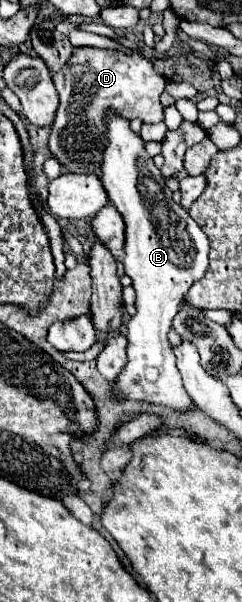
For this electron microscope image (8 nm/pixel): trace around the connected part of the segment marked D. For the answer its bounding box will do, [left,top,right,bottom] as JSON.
[49,47,165,175]

